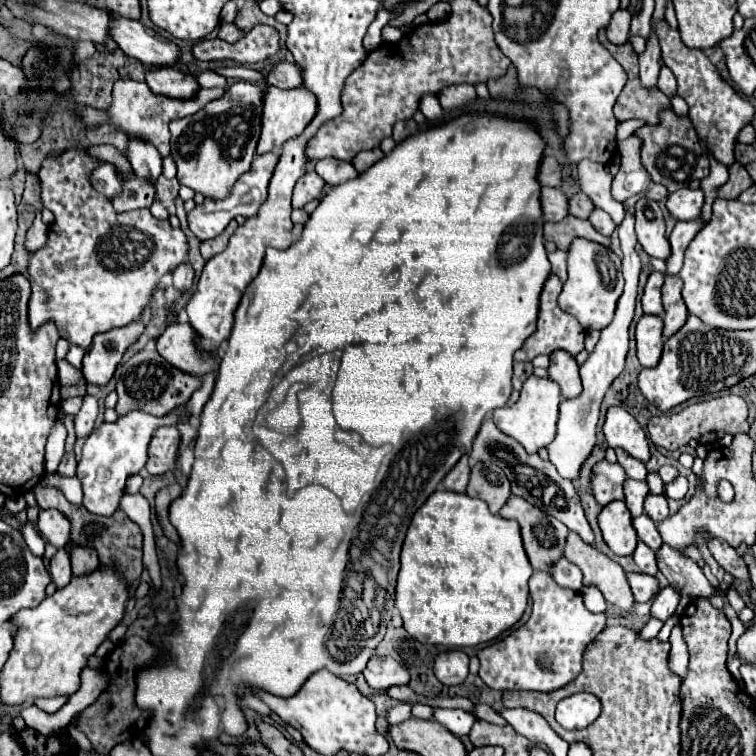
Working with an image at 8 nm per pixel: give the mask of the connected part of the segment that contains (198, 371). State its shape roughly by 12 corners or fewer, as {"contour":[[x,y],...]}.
{"contour":[[171,324],[157,352],[177,370],[193,376],[213,372],[213,358],[193,346],[193,328]]}

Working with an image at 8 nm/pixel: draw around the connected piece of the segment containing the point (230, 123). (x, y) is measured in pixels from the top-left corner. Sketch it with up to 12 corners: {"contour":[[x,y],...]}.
{"contour":[[277,62],[263,86],[235,82],[173,120],[177,178],[225,198],[251,168],[271,86],[299,88]]}

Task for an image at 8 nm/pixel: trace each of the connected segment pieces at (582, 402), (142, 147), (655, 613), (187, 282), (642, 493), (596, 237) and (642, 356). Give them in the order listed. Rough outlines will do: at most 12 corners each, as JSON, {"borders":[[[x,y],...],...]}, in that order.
{"borders":[[[635,216],[617,226],[625,292],[581,366],[583,392],[559,406],[549,460],[577,480],[599,408],[623,372],[641,260]],[[127,138],[127,160],[141,178],[161,176],[161,156],[147,140]],[[673,586],[661,588],[653,600],[651,616],[667,620],[681,594]],[[179,264],[173,286],[181,292],[191,288],[195,276],[191,264]],[[625,480],[625,502],[633,518],[643,514],[647,482]],[[575,216],[545,224],[545,240],[569,250],[575,238],[585,238],[611,248],[587,220]],[[643,316],[637,324],[637,356],[655,368],[663,352],[663,320]]]}

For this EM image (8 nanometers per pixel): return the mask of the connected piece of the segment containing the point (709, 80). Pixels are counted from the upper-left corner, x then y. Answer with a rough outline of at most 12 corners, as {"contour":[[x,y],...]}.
{"contour":[[651,22],[699,140],[725,166],[755,108],[703,50]]}

